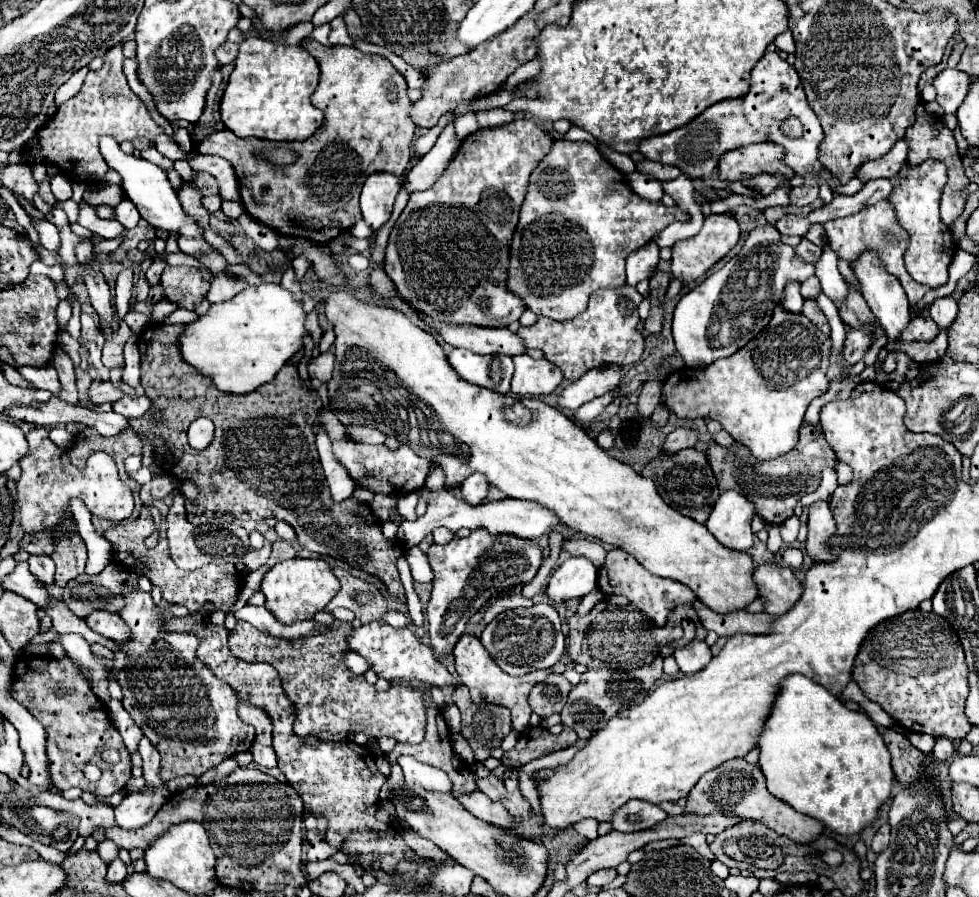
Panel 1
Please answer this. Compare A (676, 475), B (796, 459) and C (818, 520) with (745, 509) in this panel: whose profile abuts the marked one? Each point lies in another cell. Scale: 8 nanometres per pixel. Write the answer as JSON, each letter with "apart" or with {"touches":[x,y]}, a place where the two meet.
{"A":{"touches":[713,508]},"B":{"touches":[743,495]},"C":"apart"}

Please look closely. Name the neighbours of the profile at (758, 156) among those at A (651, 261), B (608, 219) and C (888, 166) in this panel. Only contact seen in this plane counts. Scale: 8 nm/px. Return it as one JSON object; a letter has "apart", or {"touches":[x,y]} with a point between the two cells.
{"A":"apart","B":"apart","C":"apart"}

